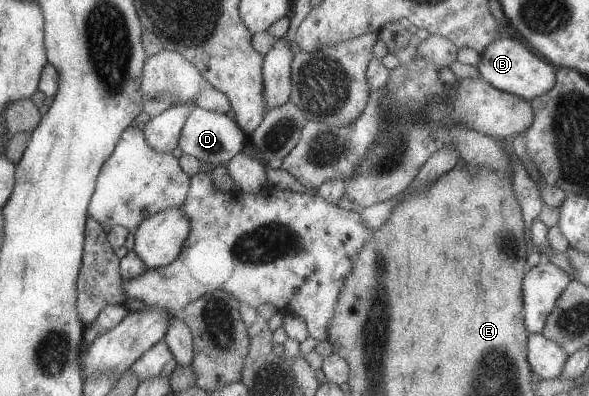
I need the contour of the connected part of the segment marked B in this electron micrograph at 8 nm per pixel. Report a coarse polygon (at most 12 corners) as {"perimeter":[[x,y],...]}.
{"perimeter":[[508,36],[479,54],[479,76],[528,102],[555,70]]}

